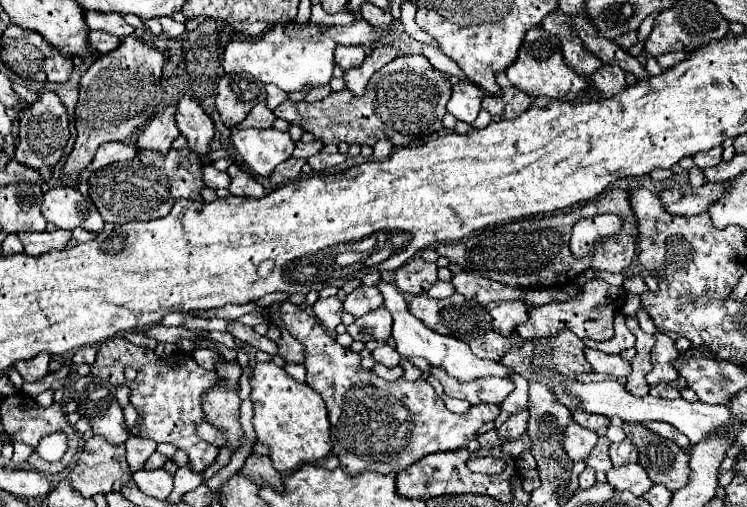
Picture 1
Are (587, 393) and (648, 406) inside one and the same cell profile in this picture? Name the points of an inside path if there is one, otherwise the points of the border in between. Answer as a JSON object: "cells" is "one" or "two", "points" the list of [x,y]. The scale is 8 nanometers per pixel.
{"cells":"one","points":[[618,402]]}

